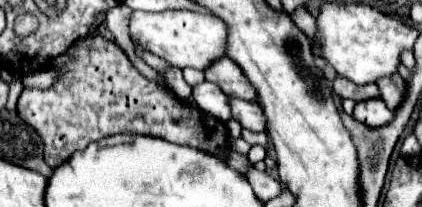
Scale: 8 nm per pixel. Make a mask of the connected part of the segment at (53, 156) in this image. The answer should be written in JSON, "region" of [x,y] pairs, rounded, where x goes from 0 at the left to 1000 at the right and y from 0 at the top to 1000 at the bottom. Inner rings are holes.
{"region":[[[204,174],[152,261],[161,290],[128,329],[142,357],[128,415],[109,435],[57,425],[43,483],[43,560],[85,618],[104,676],[104,773],[114,802],[142,802],[171,734],[204,715],[223,676],[313,638],[498,734],[536,773],[536,792],[569,841],[588,841],[597,802],[588,754],[550,744],[540,715],[545,657],[536,599],[526,638],[526,589],[517,570],[436,493],[374,396],[341,377],[275,203],[242,174]]]}

